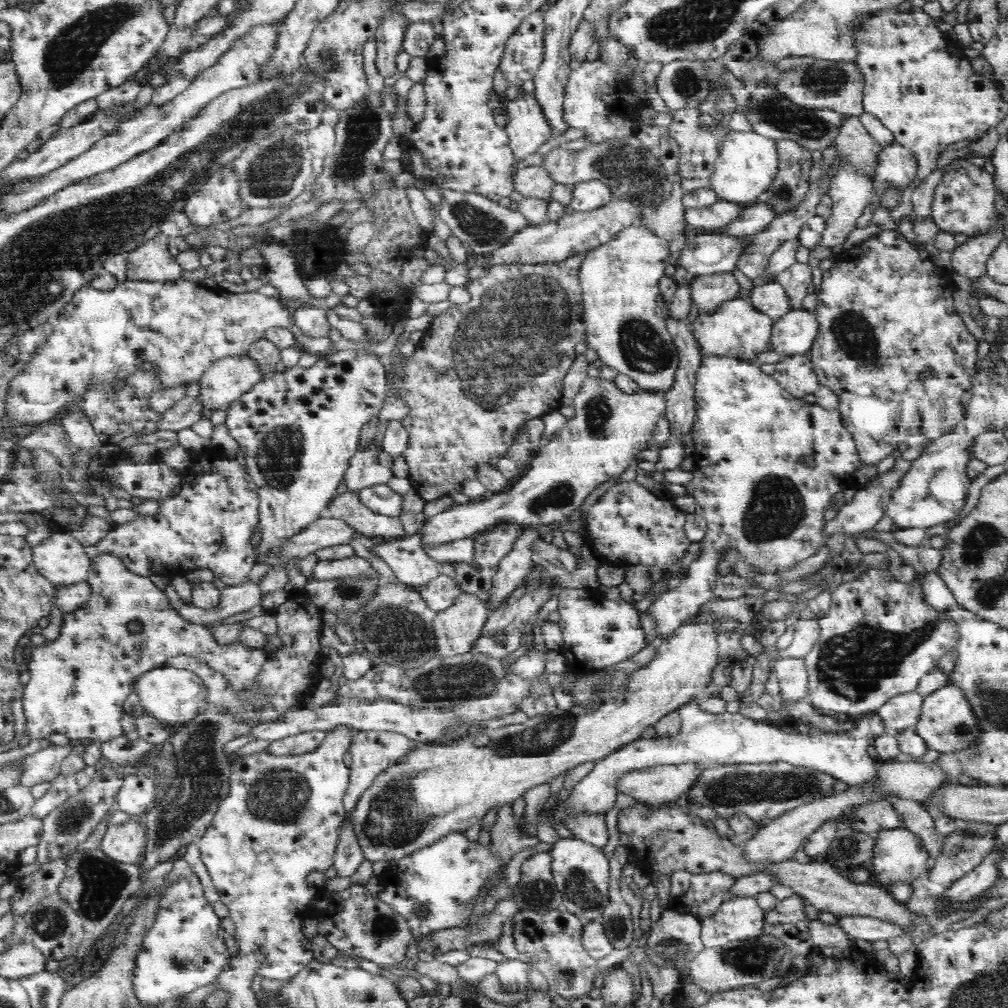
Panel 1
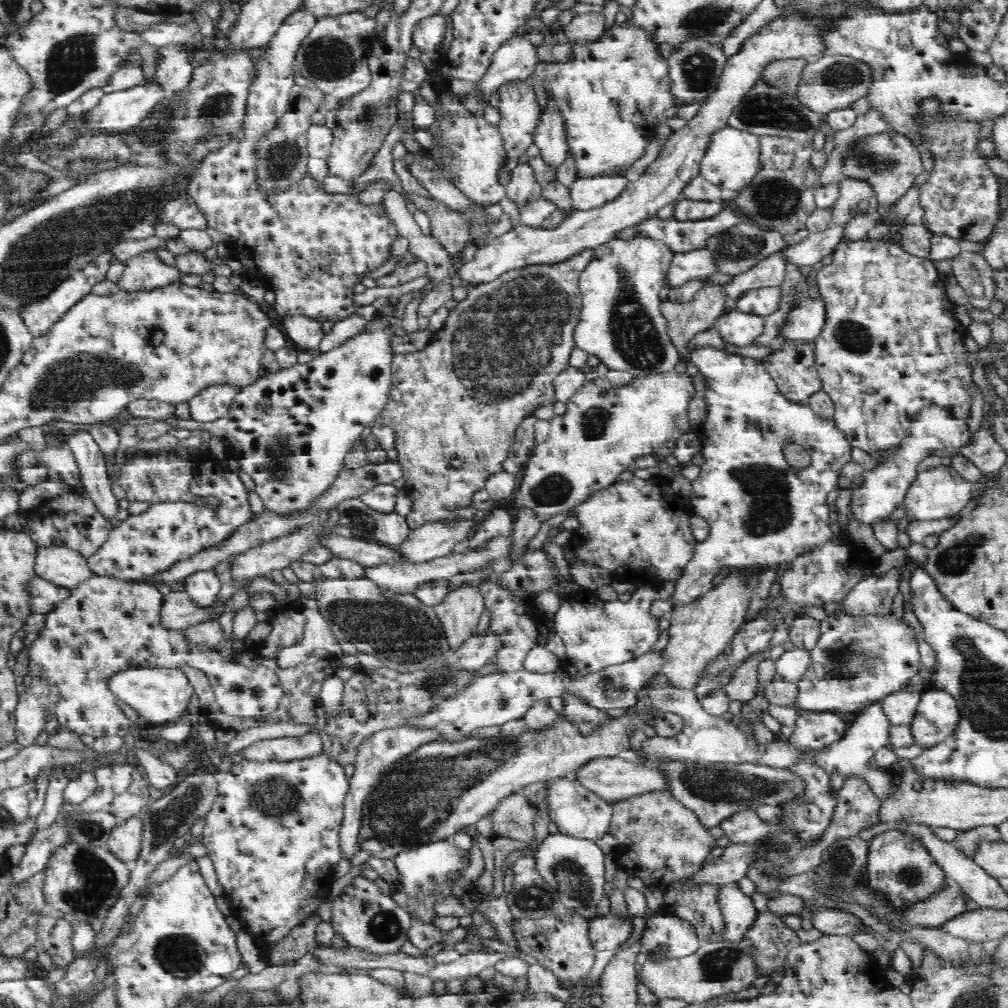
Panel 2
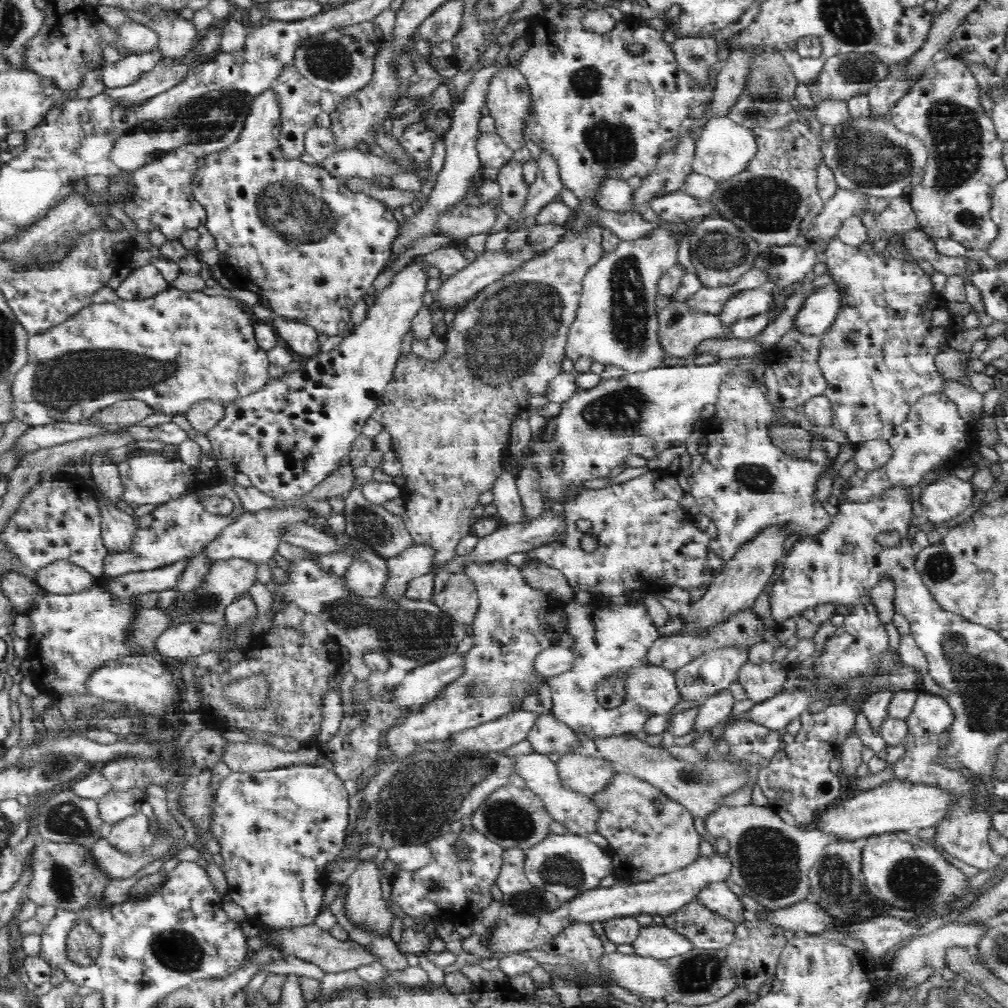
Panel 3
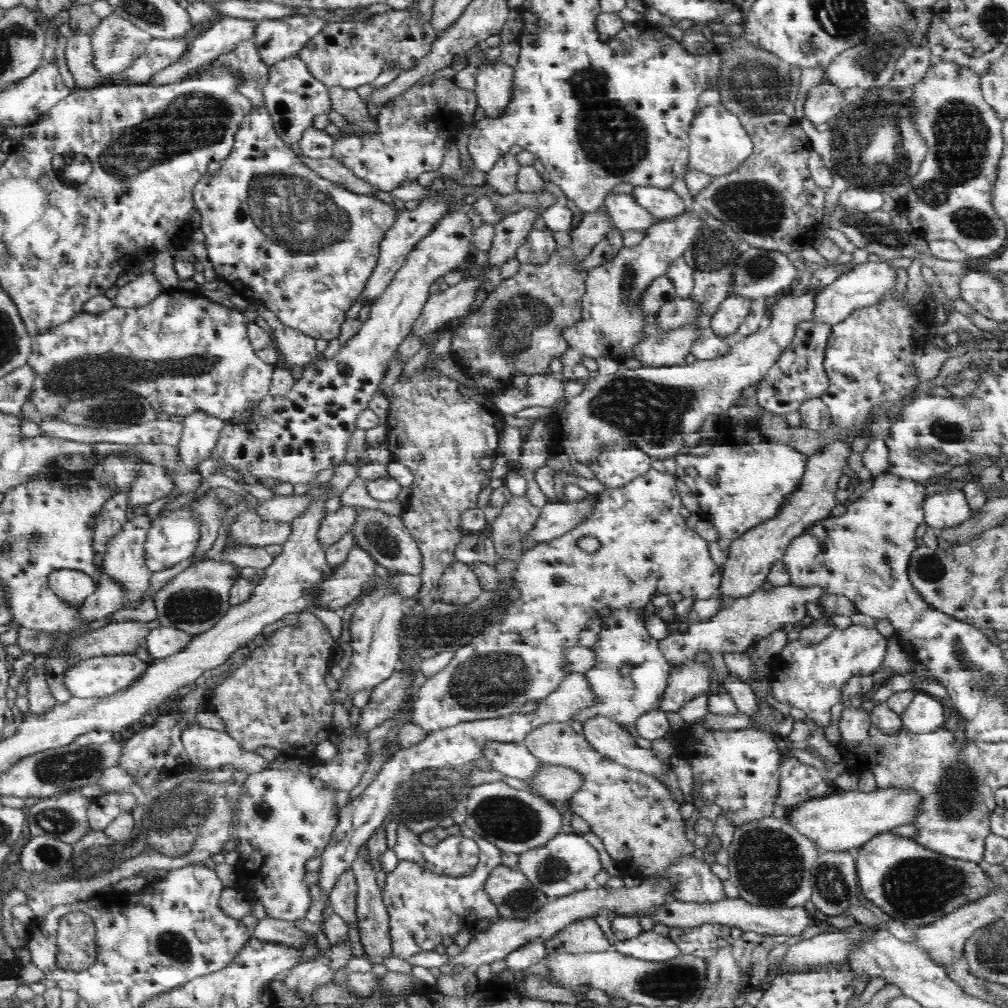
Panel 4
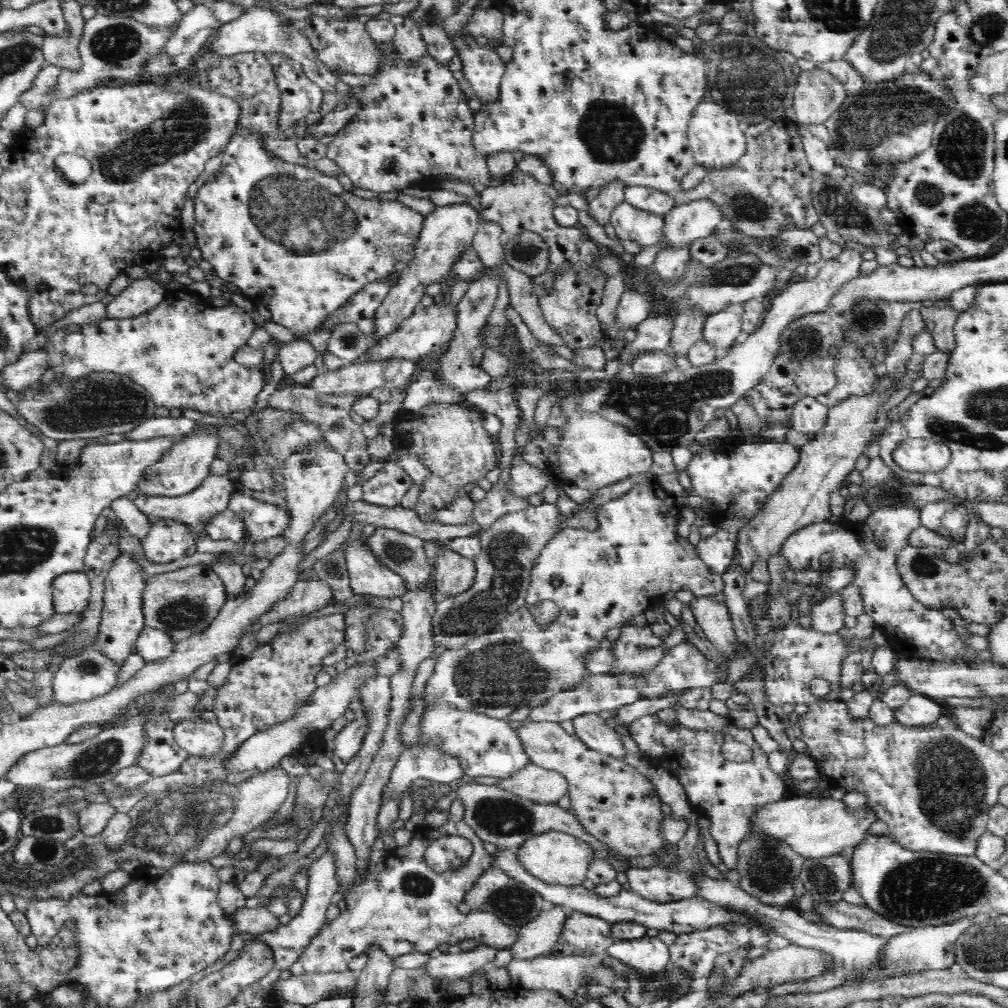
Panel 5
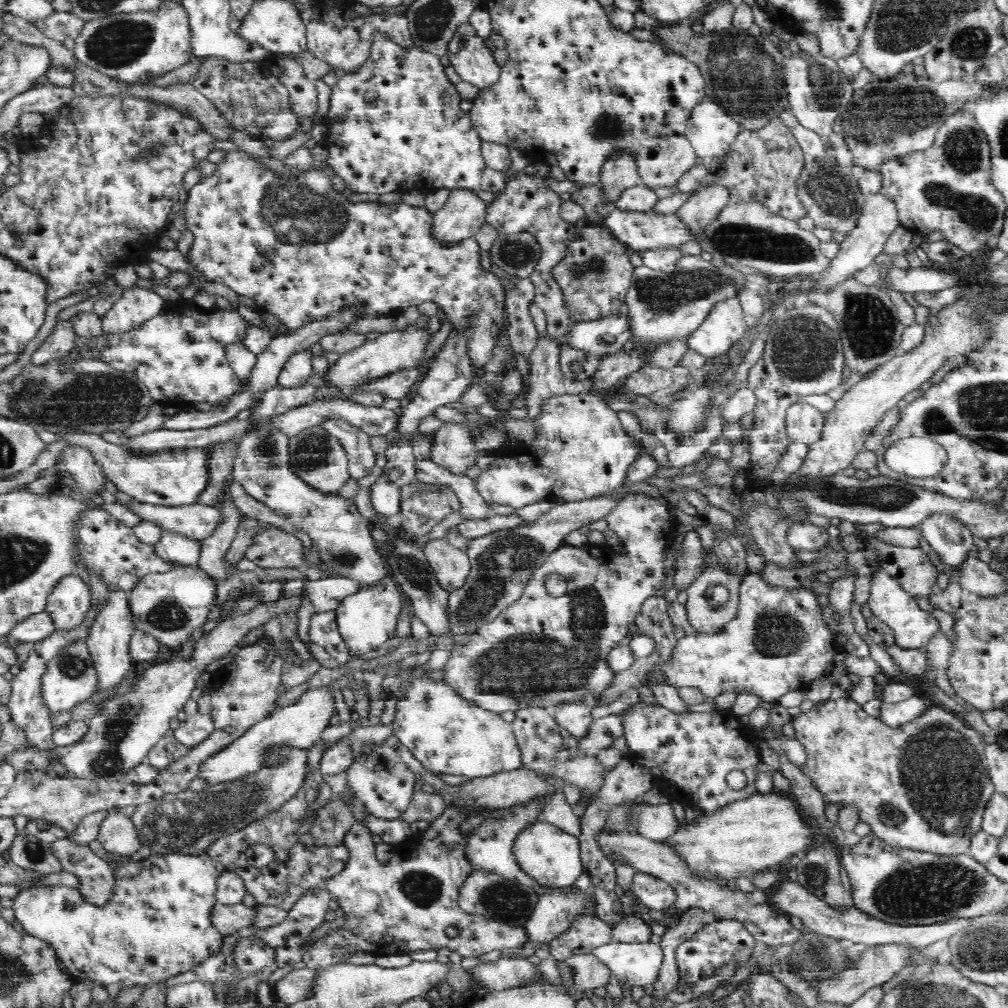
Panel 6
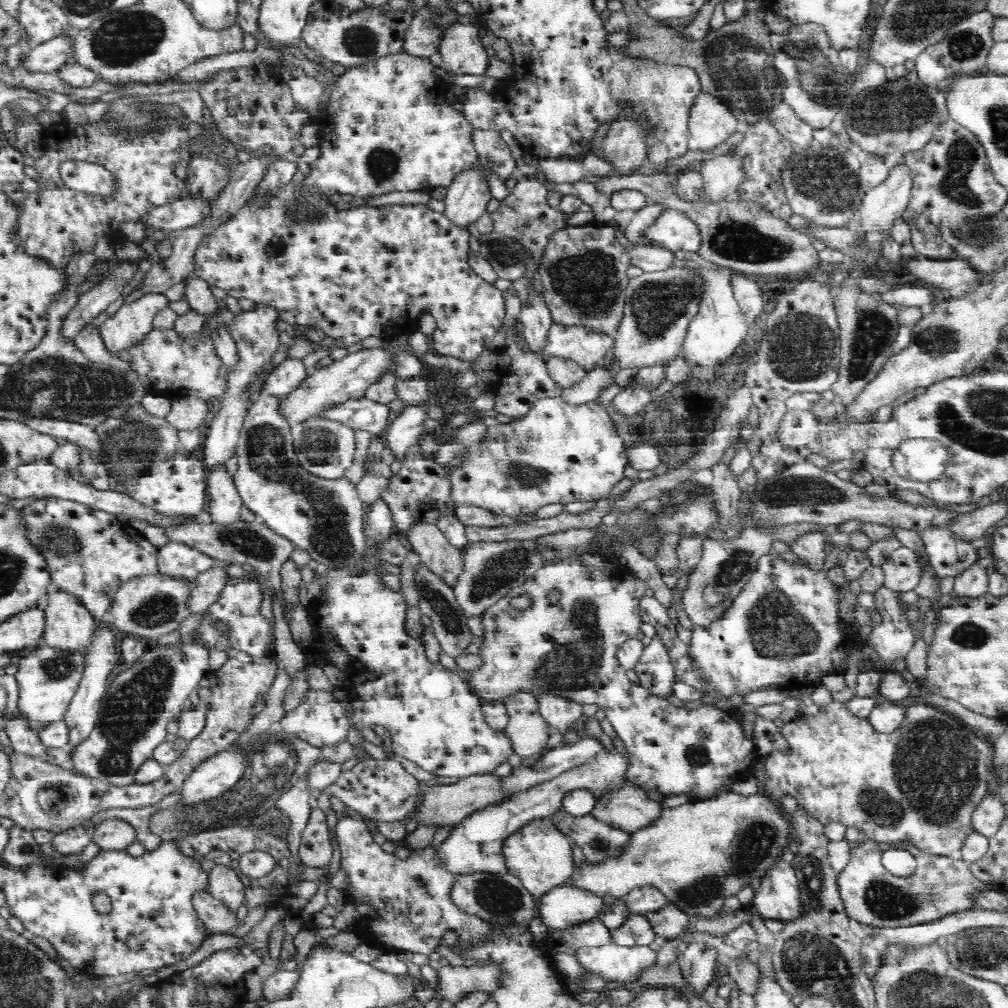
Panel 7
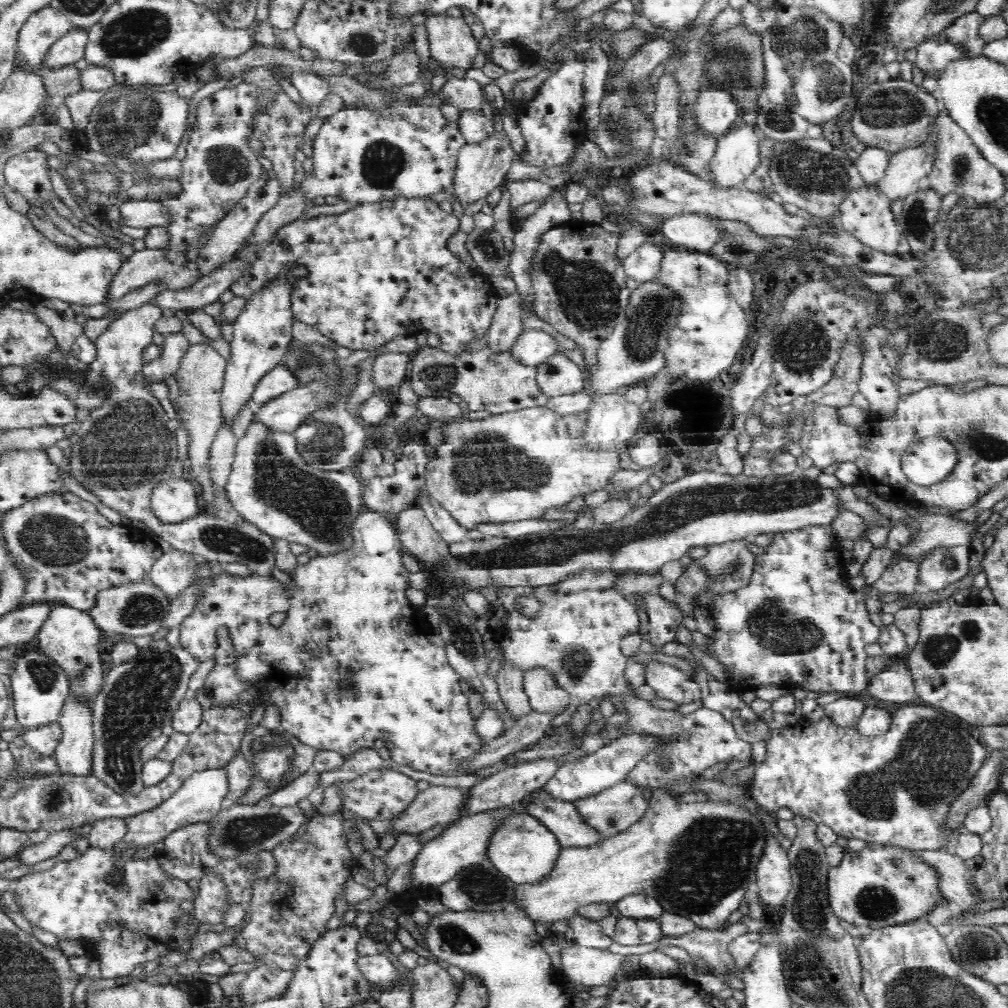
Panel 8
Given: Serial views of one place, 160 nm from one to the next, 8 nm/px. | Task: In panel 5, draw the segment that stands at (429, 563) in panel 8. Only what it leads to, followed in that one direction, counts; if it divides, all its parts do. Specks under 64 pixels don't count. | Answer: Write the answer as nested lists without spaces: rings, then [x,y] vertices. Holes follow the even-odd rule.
[[[444,547],[444,552],[436,558],[436,573],[435,581],[436,588],[444,598],[454,598],[466,590],[472,588],[472,584],[476,581],[477,569],[472,560],[468,560],[463,556],[460,556],[457,552]]]

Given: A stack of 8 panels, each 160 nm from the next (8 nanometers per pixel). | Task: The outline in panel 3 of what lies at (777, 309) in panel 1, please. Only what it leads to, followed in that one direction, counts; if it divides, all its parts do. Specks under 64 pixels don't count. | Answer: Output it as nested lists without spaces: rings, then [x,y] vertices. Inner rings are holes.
[[[769,288],[755,289],[736,294],[726,302],[723,312],[718,315],[726,326],[744,318],[757,315],[767,315],[774,304],[774,298]]]

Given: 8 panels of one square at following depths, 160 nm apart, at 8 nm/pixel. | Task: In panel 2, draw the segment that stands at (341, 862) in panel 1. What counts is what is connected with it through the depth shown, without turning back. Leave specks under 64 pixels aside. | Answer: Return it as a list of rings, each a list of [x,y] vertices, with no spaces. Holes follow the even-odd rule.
[[[402,724],[399,727],[388,727],[378,730],[378,732],[370,733],[360,743],[360,746],[357,746],[357,755],[355,756],[354,764],[355,772],[349,780],[349,790],[343,805],[343,822],[339,831],[341,858],[352,862],[356,858],[356,854],[361,851],[359,837],[362,826],[363,804],[381,777],[382,772],[395,763],[398,763],[403,756],[412,754],[417,748],[420,748],[421,744],[426,744],[428,741],[436,741],[438,738],[439,734],[437,732],[417,731]]]

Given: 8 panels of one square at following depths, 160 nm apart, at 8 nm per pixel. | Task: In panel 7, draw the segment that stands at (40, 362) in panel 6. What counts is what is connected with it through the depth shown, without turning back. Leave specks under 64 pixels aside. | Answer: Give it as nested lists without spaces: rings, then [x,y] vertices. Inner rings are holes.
[[[140,260],[120,261],[118,267],[111,270],[101,284],[82,294],[80,301],[72,307],[72,311],[66,316],[62,328],[60,328],[62,339],[75,343],[76,336],[82,328],[122,295],[122,289],[132,281],[134,274],[140,270],[139,263]]]

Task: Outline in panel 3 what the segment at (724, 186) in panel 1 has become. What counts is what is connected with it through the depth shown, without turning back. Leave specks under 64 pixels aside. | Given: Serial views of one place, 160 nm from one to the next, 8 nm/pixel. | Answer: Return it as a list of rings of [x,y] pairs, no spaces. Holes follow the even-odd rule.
[[[728,116],[712,118],[704,124],[704,130],[700,132],[700,138],[696,142],[696,156],[692,160],[692,169],[698,174],[715,180],[717,184],[727,182],[748,168],[757,150],[758,143],[749,128],[736,124]]]

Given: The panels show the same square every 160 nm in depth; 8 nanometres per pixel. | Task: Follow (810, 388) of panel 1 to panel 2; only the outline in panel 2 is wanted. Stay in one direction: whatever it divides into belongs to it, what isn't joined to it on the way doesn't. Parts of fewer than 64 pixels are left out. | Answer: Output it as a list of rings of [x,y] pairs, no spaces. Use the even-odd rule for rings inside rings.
[[[786,343],[764,362],[788,400],[805,403],[821,389],[821,378],[815,368],[814,347],[809,344]]]

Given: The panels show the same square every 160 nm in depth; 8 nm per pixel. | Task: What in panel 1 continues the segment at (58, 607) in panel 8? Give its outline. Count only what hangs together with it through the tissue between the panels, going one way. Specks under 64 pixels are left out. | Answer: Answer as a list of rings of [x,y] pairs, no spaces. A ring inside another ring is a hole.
[[[58,528],[52,536],[31,547],[31,551],[36,569],[57,587],[87,580],[91,558],[70,530]]]

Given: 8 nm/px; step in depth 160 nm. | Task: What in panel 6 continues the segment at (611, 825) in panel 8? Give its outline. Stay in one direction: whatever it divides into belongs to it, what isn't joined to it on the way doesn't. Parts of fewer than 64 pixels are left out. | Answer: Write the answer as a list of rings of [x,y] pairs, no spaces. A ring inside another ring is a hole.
[[[670,800],[658,805],[644,804],[639,807],[637,820],[639,820],[639,835],[662,843],[671,840],[681,826]]]

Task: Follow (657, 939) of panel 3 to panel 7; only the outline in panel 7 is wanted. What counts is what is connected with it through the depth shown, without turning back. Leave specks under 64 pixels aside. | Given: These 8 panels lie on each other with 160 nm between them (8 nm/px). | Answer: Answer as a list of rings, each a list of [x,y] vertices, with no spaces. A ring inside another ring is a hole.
[[[612,942],[579,948],[575,955],[588,971],[607,981],[639,981],[644,970],[657,964],[656,952],[649,945],[625,947]]]

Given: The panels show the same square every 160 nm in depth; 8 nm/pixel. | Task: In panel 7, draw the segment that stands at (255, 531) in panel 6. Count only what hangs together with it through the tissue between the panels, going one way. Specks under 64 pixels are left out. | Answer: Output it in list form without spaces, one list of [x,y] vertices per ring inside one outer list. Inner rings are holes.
[[[232,561],[214,563],[213,567],[206,572],[198,574],[195,578],[196,586],[192,588],[188,603],[194,613],[205,613],[208,608],[218,600],[229,576],[229,566]]]

